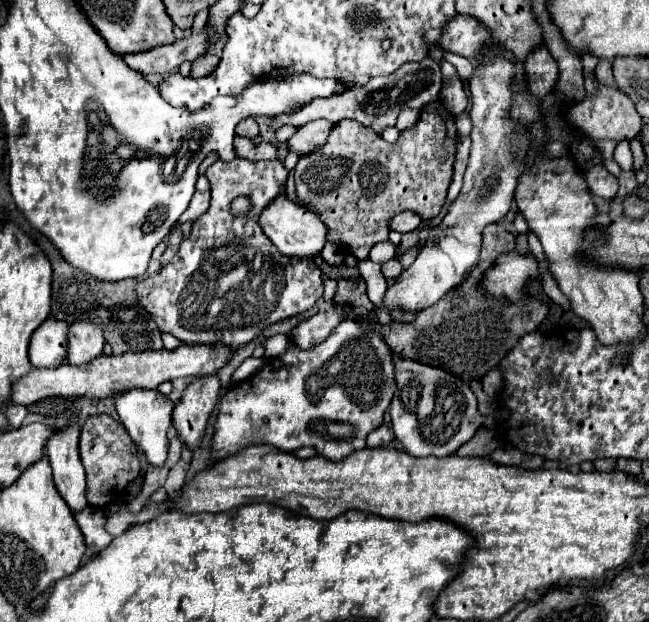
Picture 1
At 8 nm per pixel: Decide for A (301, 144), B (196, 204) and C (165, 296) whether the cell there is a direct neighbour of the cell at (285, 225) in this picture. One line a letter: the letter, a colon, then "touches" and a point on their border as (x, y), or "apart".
A: apart
B: apart
C: touches (269, 237)

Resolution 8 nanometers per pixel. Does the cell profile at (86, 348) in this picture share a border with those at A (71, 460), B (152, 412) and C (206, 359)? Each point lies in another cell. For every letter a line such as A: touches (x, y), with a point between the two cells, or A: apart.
A: apart
B: apart
C: touches (83, 364)

